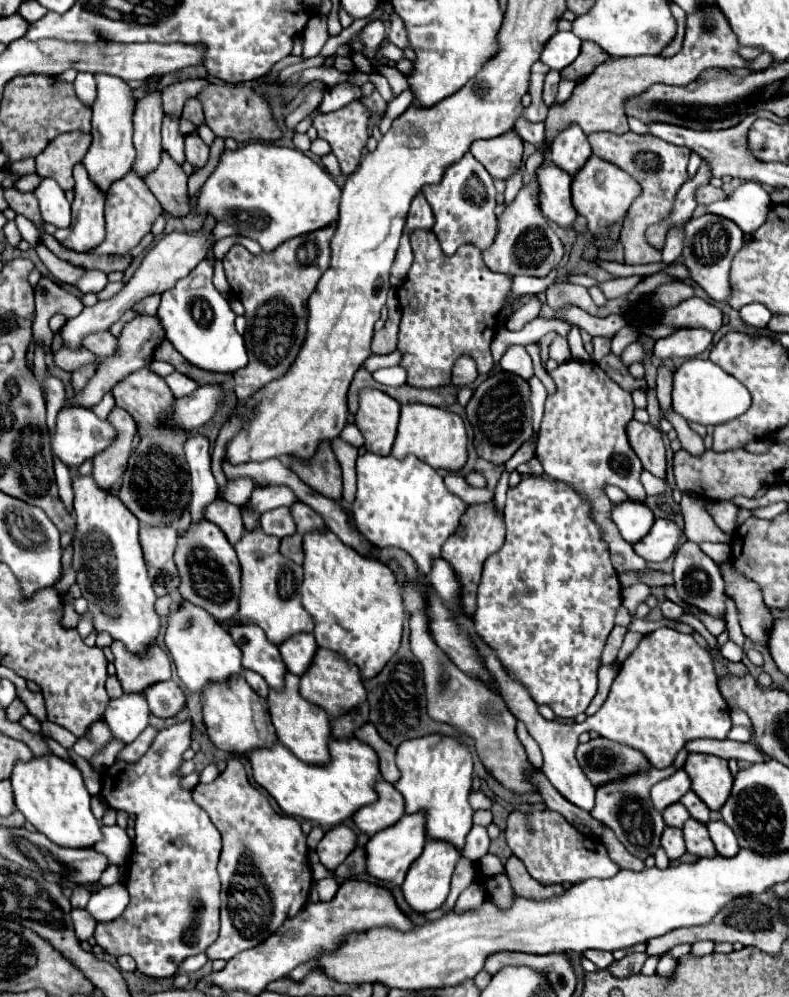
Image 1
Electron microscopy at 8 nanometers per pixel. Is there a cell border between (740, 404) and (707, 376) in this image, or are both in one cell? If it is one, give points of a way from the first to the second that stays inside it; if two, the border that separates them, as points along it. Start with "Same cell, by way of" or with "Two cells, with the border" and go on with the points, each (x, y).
Same cell, by way of (723, 390)

